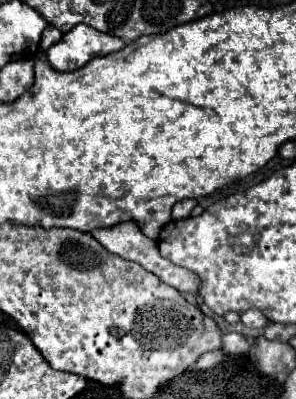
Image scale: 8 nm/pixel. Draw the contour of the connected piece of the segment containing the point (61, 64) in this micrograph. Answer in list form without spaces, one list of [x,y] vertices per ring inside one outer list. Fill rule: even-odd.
[[[76,25],[72,31],[64,33],[62,39],[46,49],[46,61],[54,71],[68,73],[84,67],[94,57],[102,57],[120,51],[126,43],[118,37],[104,35],[88,25]]]

